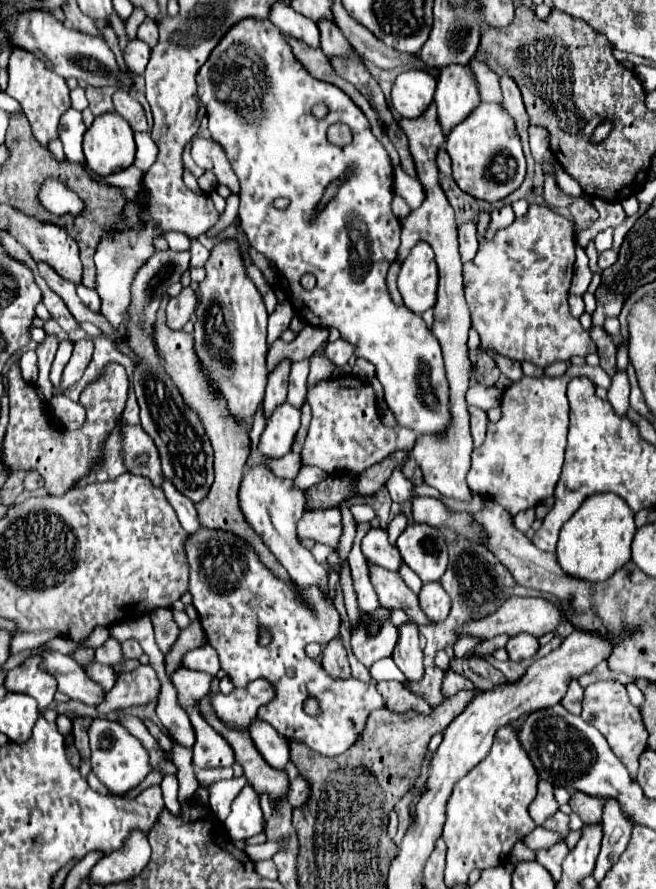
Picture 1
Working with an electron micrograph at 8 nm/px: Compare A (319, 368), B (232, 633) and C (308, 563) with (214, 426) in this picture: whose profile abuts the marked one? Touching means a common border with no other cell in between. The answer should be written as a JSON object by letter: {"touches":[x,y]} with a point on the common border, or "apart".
{"A":"apart","B":{"touches":[252,546]},"C":{"touches":[257,533]}}

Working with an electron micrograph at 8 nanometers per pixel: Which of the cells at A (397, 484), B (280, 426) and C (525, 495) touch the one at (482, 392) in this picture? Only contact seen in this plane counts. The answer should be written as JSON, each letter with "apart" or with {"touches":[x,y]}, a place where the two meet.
{"A":"apart","B":"apart","C":{"touches":[500,398]}}

